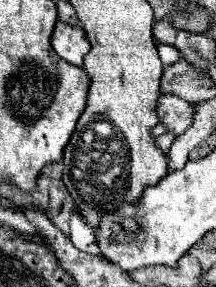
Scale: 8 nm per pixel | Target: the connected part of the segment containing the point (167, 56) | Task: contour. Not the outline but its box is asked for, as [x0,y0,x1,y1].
[158,43,182,65]

